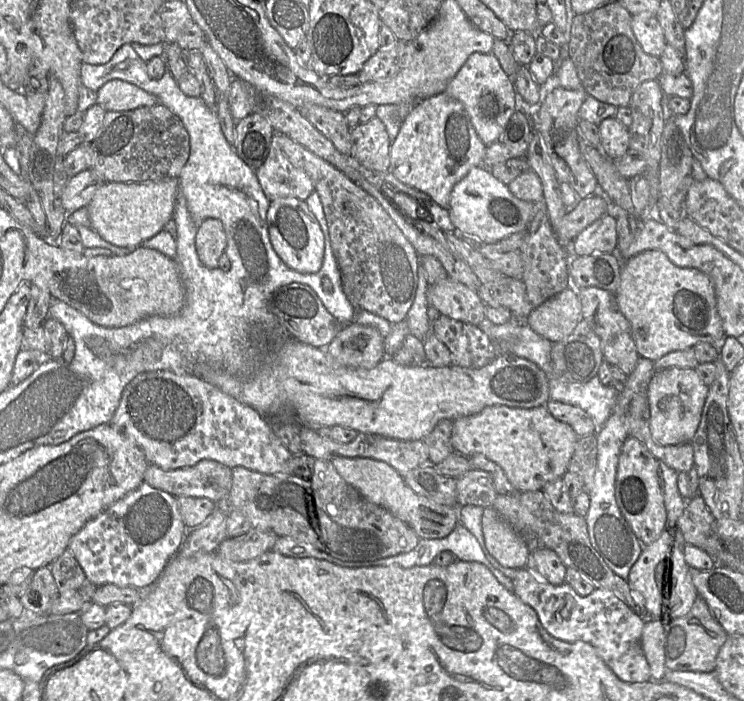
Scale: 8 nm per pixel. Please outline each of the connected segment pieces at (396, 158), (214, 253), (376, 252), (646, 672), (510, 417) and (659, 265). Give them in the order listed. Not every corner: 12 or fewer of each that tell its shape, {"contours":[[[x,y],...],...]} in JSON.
{"contours":[[[442,92],[413,106],[389,171],[447,208],[486,145]],[[222,223],[199,224],[195,246],[200,262],[219,268],[227,245]],[[285,134],[360,308],[403,321],[420,256],[379,202]],[[517,569],[513,593],[562,641],[591,644],[622,681],[651,680],[645,616]],[[545,406],[485,407],[451,444],[516,491],[568,471],[579,436]],[[622,260],[617,304],[653,362],[726,335],[708,275]]]}

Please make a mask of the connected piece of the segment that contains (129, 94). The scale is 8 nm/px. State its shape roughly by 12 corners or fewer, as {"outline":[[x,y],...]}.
{"outline":[[122,80],[97,92],[106,112],[159,103],[156,96]]}

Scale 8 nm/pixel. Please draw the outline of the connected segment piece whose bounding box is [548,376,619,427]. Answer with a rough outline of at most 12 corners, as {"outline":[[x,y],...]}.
{"outline":[[549,378],[549,401],[580,407],[602,427],[618,391]]}

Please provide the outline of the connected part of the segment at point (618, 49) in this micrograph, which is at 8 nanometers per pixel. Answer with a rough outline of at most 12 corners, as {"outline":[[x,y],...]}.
{"outline":[[620,1],[575,15],[568,55],[586,93],[618,108],[657,80]]}

